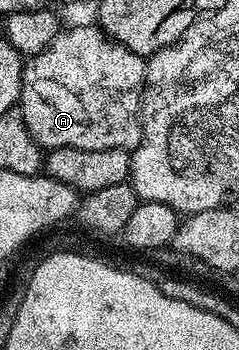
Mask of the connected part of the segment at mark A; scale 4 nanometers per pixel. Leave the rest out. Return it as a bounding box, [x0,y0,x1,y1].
[19,25,145,151]

